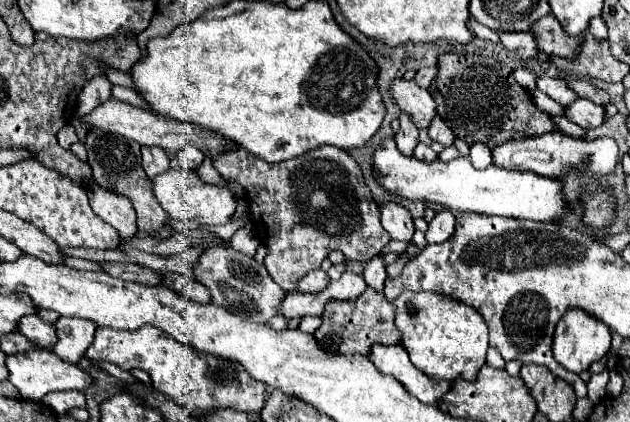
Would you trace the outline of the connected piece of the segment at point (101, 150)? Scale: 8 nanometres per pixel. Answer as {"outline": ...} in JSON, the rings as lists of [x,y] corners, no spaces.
{"outline":[[[91,129],[87,133],[85,139],[85,149],[89,153],[89,165],[93,169],[93,179],[105,187],[105,189],[113,189],[117,193],[127,195],[133,201],[133,207],[137,211],[137,227],[141,233],[151,235],[153,231],[157,231],[163,223],[171,223],[173,231],[181,233],[185,229],[189,229],[187,221],[173,221],[157,203],[155,195],[153,195],[153,181],[145,175],[145,171],[141,169],[141,153],[139,153],[139,145],[135,141],[129,141],[121,135],[111,135],[105,133],[101,129]]]}

